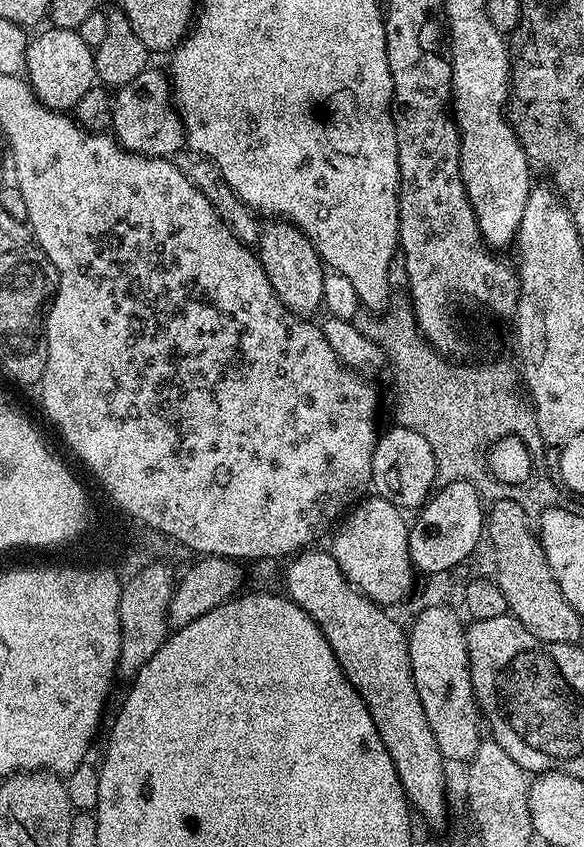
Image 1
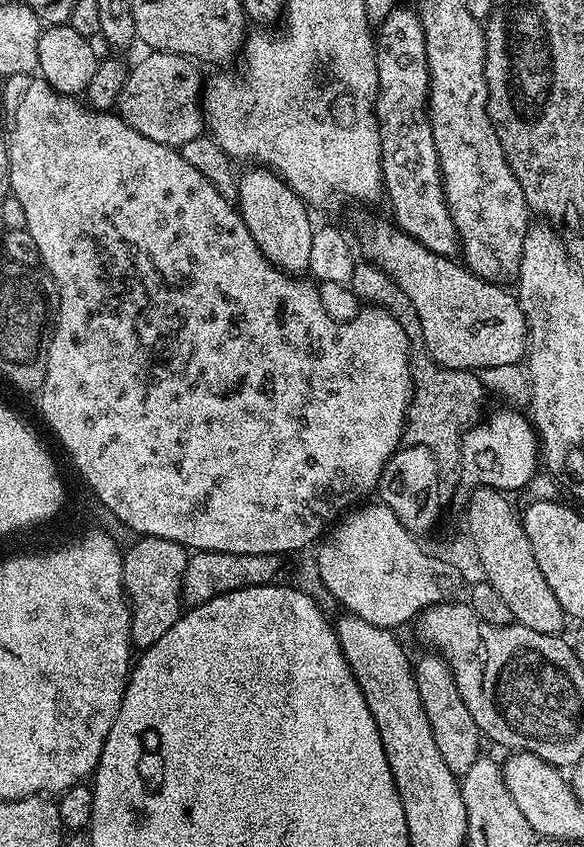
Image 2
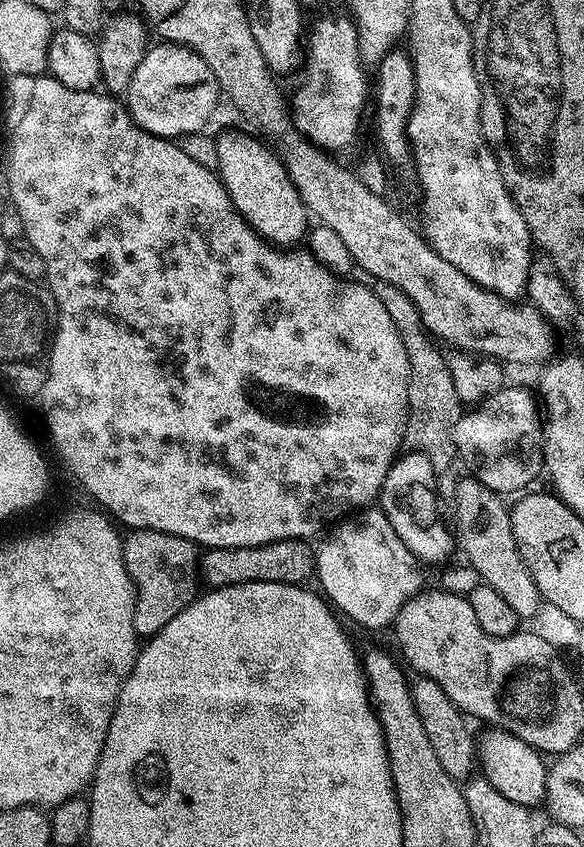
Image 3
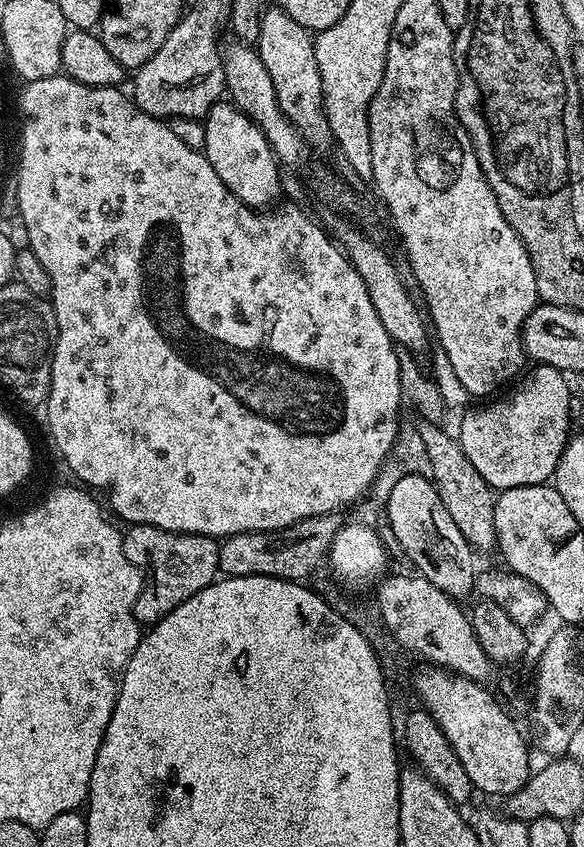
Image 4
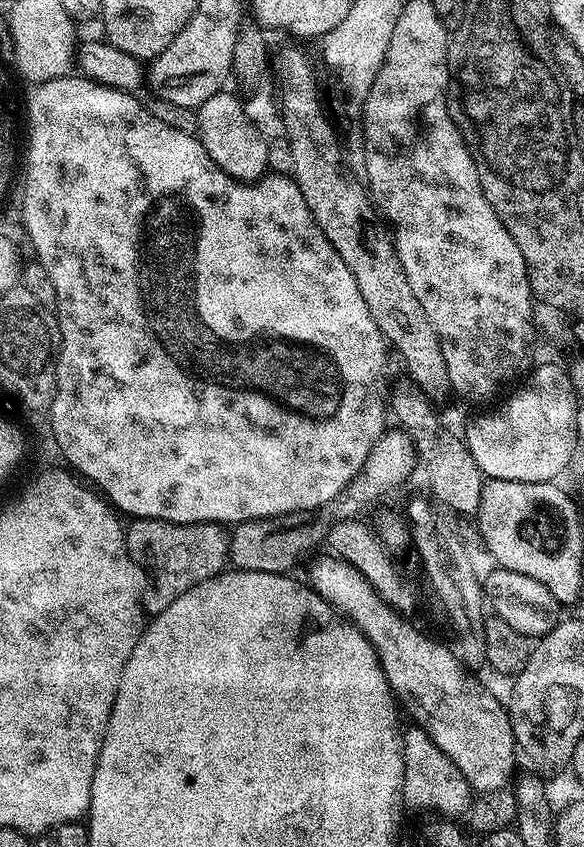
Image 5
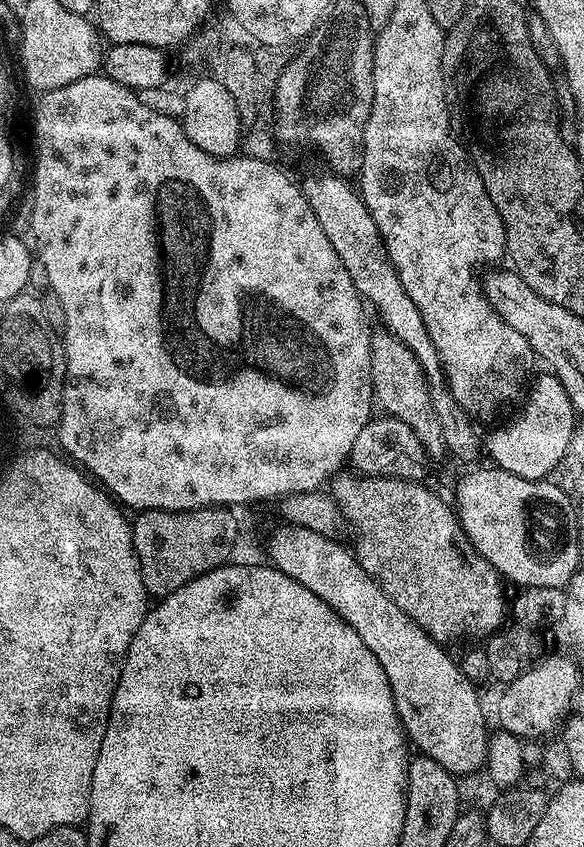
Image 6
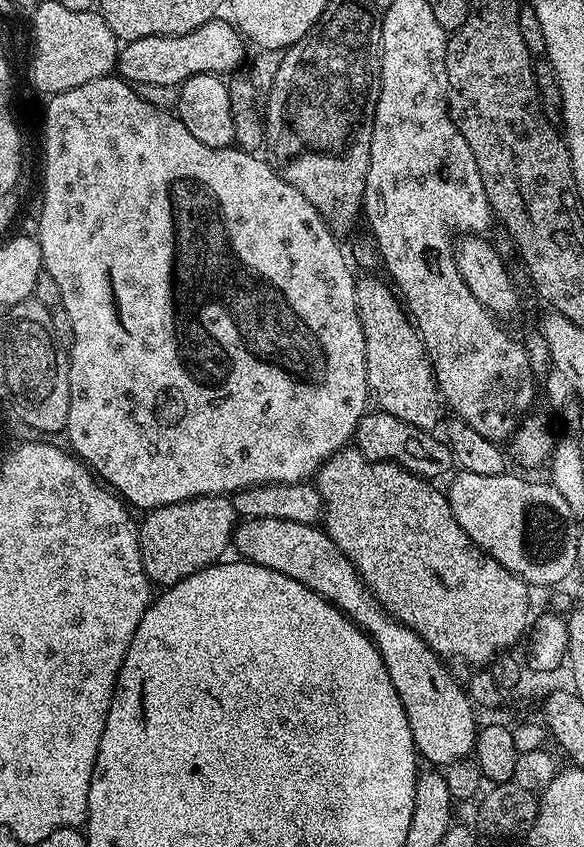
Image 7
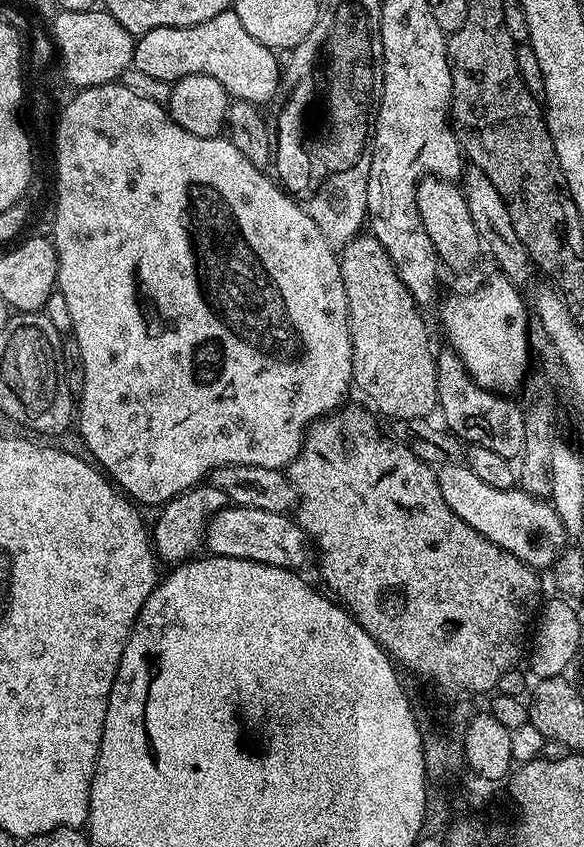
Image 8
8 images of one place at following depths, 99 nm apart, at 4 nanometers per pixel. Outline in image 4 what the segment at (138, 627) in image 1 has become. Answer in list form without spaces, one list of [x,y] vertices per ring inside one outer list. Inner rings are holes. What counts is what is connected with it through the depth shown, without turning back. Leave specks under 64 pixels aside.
[[[134,524],[127,530],[129,532],[123,533],[124,553],[126,558],[130,558],[132,565],[140,571],[140,575],[144,577],[144,585],[134,602],[136,621],[141,626],[151,626],[163,622],[166,614],[170,614],[170,610],[182,606],[182,602],[186,602],[186,598],[194,598],[194,594],[198,594],[198,590],[210,586],[213,580],[217,579],[220,572],[218,562],[220,544],[213,537],[199,536],[189,532],[171,532],[149,524]]]

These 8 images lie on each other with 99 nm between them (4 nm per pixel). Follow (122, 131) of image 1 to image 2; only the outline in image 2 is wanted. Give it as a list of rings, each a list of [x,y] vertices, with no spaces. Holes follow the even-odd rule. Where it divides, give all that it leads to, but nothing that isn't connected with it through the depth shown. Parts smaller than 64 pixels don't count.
[[[173,52],[147,53],[148,57],[128,73],[118,101],[118,115],[138,134],[179,150],[206,128],[202,111],[202,75],[197,61]]]

